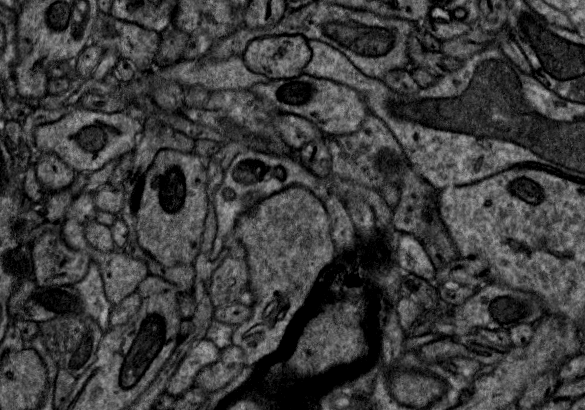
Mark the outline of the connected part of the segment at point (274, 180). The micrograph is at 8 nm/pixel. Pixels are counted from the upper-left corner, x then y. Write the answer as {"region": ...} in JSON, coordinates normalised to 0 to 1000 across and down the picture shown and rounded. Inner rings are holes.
{"region":[[[427,363],[403,378],[383,417],[381,439],[366,473],[371,563],[357,632],[366,637],[373,629],[383,607],[388,576],[398,566],[405,532],[422,510],[417,498],[419,476],[438,471],[446,490],[503,451],[525,459],[550,495],[562,478],[562,456],[557,437],[533,424],[513,398],[506,376],[470,378]]]}

